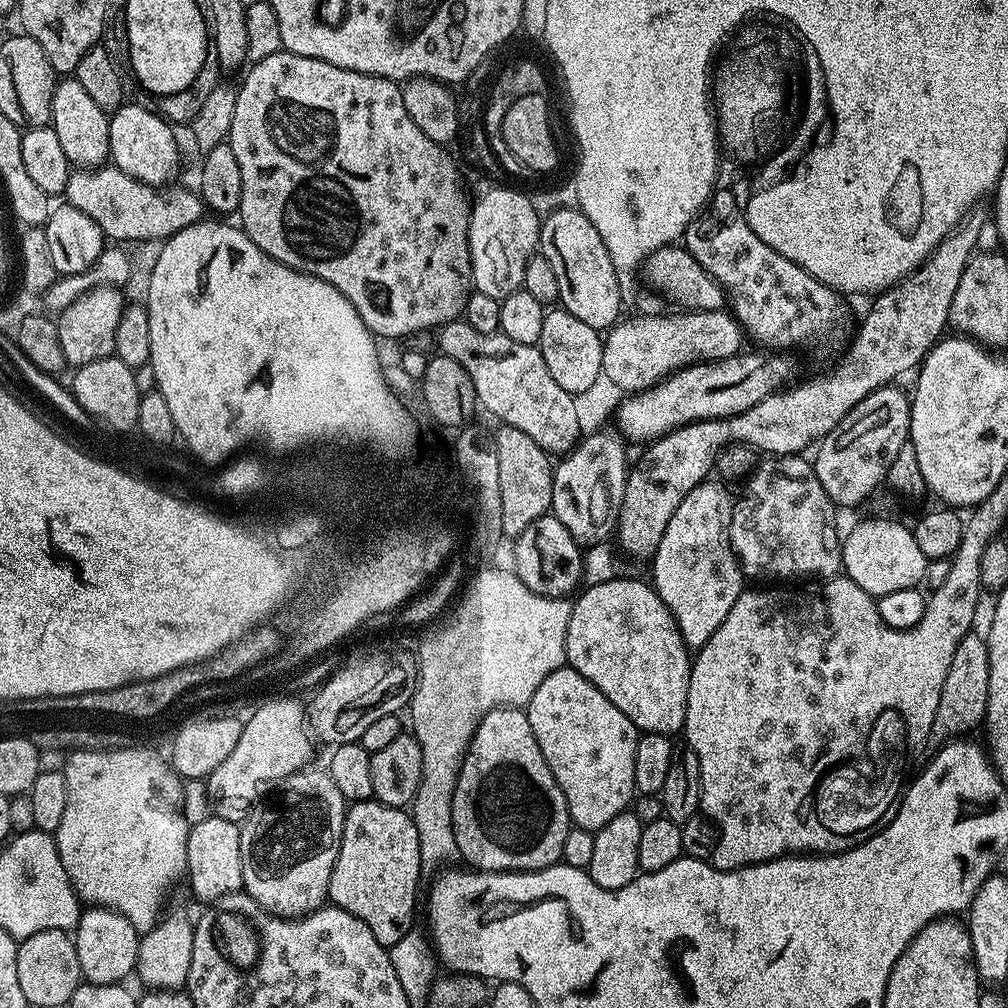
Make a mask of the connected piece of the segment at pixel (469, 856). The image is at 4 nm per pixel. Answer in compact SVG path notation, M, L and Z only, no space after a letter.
M495 708L480 720L460 764L452 795L454 838L459 859L481 872L537 872L561 863L562 842L570 827L566 798L550 770L524 708Z

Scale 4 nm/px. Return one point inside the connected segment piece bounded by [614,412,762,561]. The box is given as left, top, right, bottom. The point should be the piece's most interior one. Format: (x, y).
(671, 466)

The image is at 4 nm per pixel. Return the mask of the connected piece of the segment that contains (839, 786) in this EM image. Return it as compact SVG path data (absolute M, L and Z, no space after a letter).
M961 550L956 553L950 566L950 578L946 578L946 582L942 582L942 586L931 589L930 595L927 597L928 605L922 614L922 622L918 622L918 626L907 628L906 630L894 630L890 626L886 626L878 614L876 600L873 596L866 594L866 590L862 590L862 586L858 586L853 580L849 580L847 576L837 574L817 584L820 584L817 588L788 588L792 586L749 587L741 592L738 602L734 602L734 606L730 606L730 614L726 614L722 626L718 626L718 630L714 630L712 637L698 649L692 660L692 673L690 674L690 686L688 687L688 697L686 698L686 718L684 719L682 736L688 747L694 750L694 754L698 754L698 770L700 771L699 811L707 816L718 829L716 849L710 861L718 870L729 872L735 868L744 868L747 864L760 864L763 860L776 860L780 856L789 854L835 854L844 852L848 848L855 848L857 844L868 840L872 833L877 831L878 826L883 825L889 819L890 809L893 807L894 801L902 788L900 776L896 773L896 768L906 767L908 759L912 756L912 751L923 740L927 741L931 737L932 727L934 726L934 714L938 714L938 698L942 698L942 682L946 682L946 670L950 670L950 658L954 658L954 650L958 650L958 642L963 636L973 631L975 624L972 623L976 620L976 607L979 606L980 595L982 595L980 586L980 553L976 550L973 550L973 552Z

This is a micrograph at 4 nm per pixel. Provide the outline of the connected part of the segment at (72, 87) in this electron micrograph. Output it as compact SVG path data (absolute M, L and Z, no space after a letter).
M64 78L59 81L54 90L52 103L52 119L50 126L54 134L58 134L62 151L66 153L69 165L76 170L96 170L107 165L110 160L110 126L109 113L102 110L82 90L82 86L75 78Z

